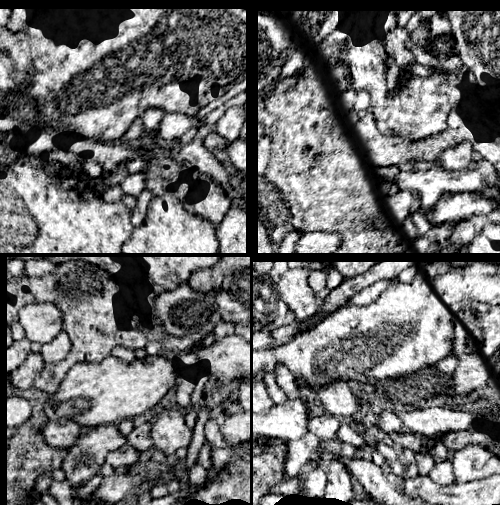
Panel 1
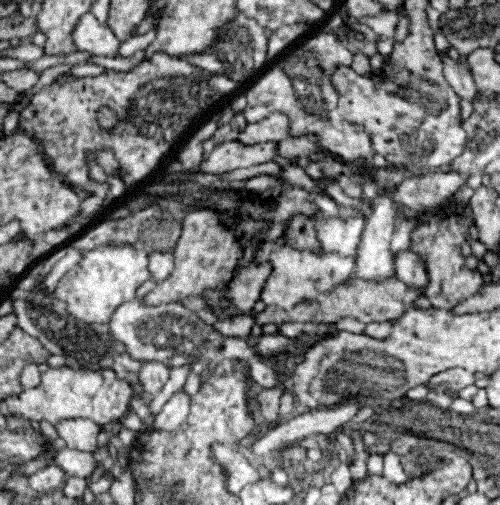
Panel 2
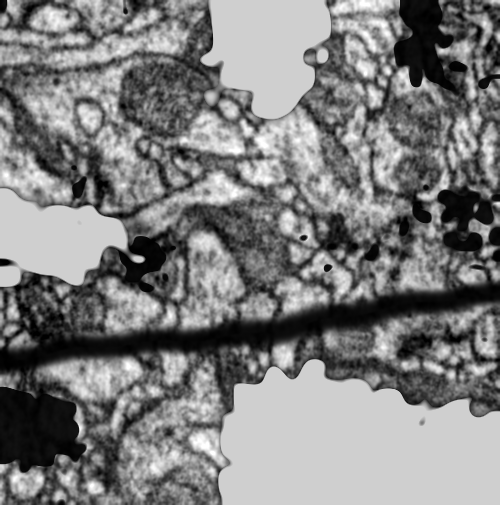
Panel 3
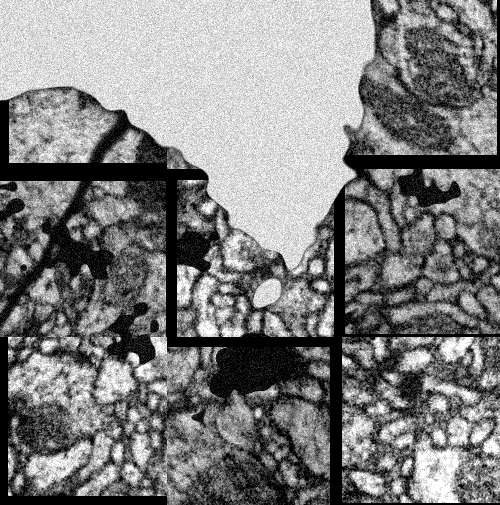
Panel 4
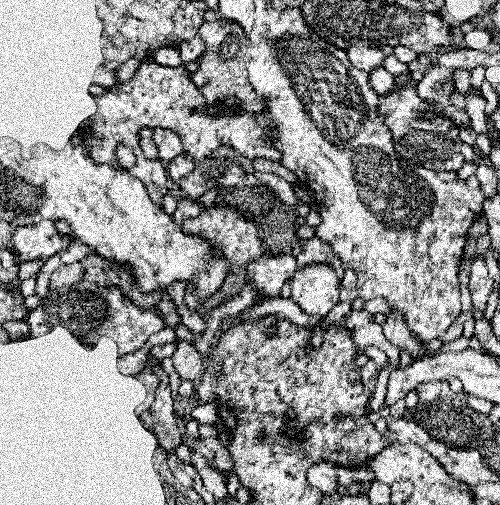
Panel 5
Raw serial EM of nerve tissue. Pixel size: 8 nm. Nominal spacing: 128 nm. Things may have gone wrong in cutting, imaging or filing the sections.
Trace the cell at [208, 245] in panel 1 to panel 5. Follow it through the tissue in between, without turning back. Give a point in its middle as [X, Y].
[117, 326]

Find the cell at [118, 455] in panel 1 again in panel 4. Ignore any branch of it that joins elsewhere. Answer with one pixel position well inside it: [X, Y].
[103, 445]

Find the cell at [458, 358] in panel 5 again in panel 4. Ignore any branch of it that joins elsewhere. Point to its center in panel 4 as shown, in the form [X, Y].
[455, 348]

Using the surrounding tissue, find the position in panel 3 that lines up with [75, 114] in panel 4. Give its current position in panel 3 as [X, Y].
[12, 135]

